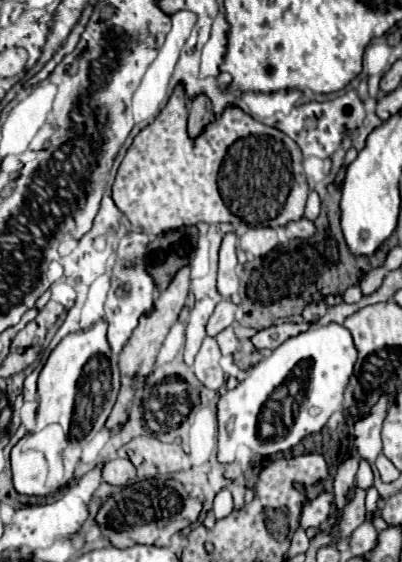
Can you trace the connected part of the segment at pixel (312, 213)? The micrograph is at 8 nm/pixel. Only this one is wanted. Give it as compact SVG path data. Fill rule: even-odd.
M311 191L309 197L307 197L307 205L305 205L305 215L303 217L309 219L309 221L315 221L317 215L319 215L319 207L321 207L319 195L315 191Z

